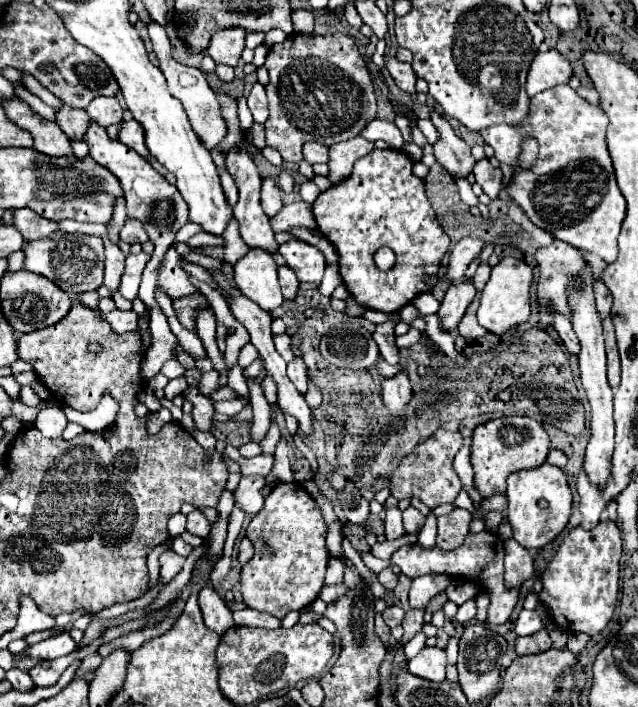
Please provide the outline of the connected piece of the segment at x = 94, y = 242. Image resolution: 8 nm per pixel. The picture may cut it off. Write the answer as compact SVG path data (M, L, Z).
M54 233L44 239L36 239L24 245L24 271L44 275L56 283L62 291L78 295L84 291L96 291L104 277L104 243L100 237L82 233Z

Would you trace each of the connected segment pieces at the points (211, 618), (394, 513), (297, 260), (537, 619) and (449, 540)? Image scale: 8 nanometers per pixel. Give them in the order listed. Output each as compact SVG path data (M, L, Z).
M204 587L200 591L198 601L200 601L200 609L202 609L204 623L208 629L222 635L224 631L228 631L234 625L232 611L228 609L228 605L222 601L222 597L212 587Z
M398 505L394 507L386 507L386 539L398 539L404 535L404 527L402 527L402 511L398 509Z
M292 239L280 245L280 255L286 259L288 267L296 273L300 283L306 283L306 281L320 283L322 281L326 259L316 247L300 239Z
M522 609L518 621L516 621L516 633L518 635L534 635L540 629L544 629L544 619L538 615L538 611L526 611Z
M456 508L447 515L438 517L438 539L436 545L444 551L452 551L456 547L460 547L460 543L464 543L466 535L468 535L468 523L470 523L470 515L460 515L461 513L469 513L465 509Z

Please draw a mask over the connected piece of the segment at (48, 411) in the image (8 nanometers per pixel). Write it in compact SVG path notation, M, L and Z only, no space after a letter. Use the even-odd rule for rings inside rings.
M48 405L46 409L42 409L38 413L38 423L36 429L44 435L44 437L60 437L64 427L68 425L68 419L64 415L64 411L56 405Z

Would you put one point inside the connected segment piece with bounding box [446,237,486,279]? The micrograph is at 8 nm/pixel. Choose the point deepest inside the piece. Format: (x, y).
(466, 250)

